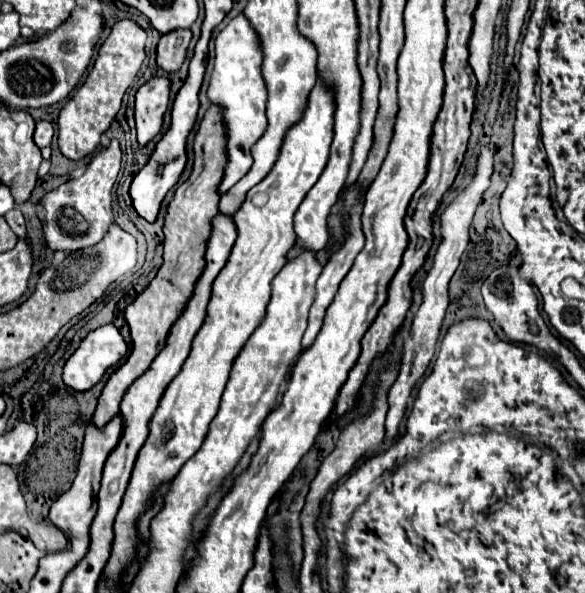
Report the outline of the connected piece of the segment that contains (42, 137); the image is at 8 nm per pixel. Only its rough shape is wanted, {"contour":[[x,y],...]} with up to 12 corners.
{"contour":[[39,120],[35,126],[35,144],[39,148],[51,144],[53,124]]}

